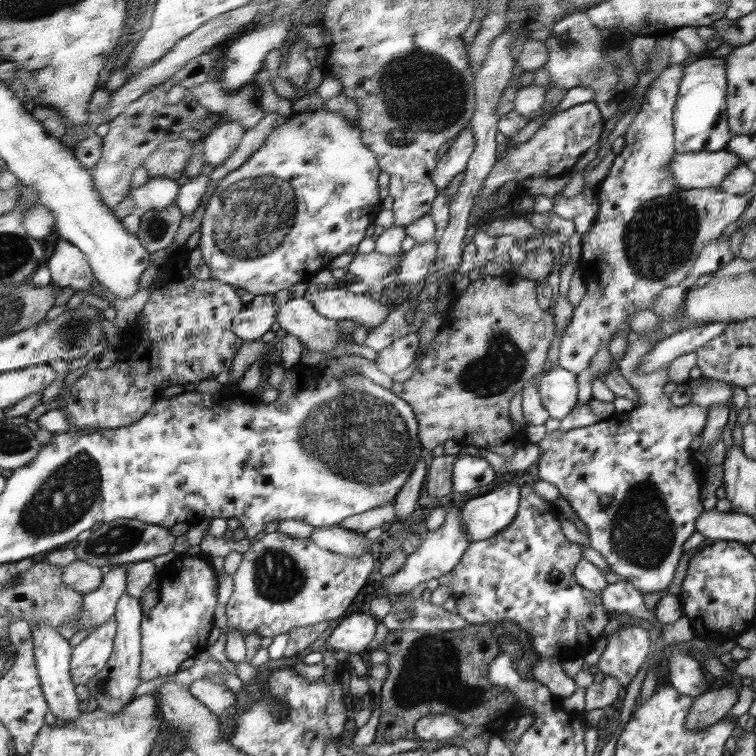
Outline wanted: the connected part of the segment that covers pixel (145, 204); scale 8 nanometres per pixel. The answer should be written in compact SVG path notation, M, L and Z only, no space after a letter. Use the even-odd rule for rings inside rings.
M150 178L148 183L135 188L130 187L132 198L136 203L139 212L149 210L162 210L170 204L175 204L180 186L170 178Z

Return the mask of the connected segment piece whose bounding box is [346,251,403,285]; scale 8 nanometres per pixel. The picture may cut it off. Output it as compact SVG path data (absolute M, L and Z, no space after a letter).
M374 251L370 254L354 254L354 259L346 268L347 272L371 285L375 281L382 280L389 275L391 268L399 266L403 256L398 258L384 256L384 254Z

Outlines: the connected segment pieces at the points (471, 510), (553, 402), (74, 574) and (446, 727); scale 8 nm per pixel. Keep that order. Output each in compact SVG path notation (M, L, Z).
M501 483L491 491L468 499L461 507L461 521L471 542L498 534L512 524L519 507L521 487Z
M562 367L550 369L538 380L543 404L550 417L562 420L578 402L577 375Z
M76 560L64 567L63 581L68 588L86 595L100 588L103 574L100 567L88 564L88 561Z
M428 714L414 726L415 735L426 741L454 739L457 734L465 731L467 730L450 714Z

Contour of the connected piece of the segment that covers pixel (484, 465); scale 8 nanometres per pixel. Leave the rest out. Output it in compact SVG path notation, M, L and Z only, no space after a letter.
M462 455L454 461L452 482L454 492L468 492L496 480L497 472L484 457Z

